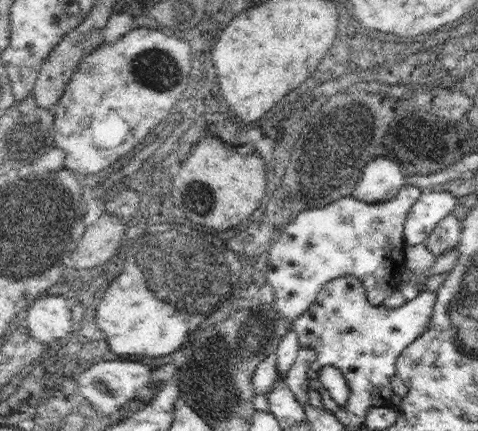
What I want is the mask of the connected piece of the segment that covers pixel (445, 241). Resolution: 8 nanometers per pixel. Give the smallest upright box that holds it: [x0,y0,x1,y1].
[424,214,462,256]

